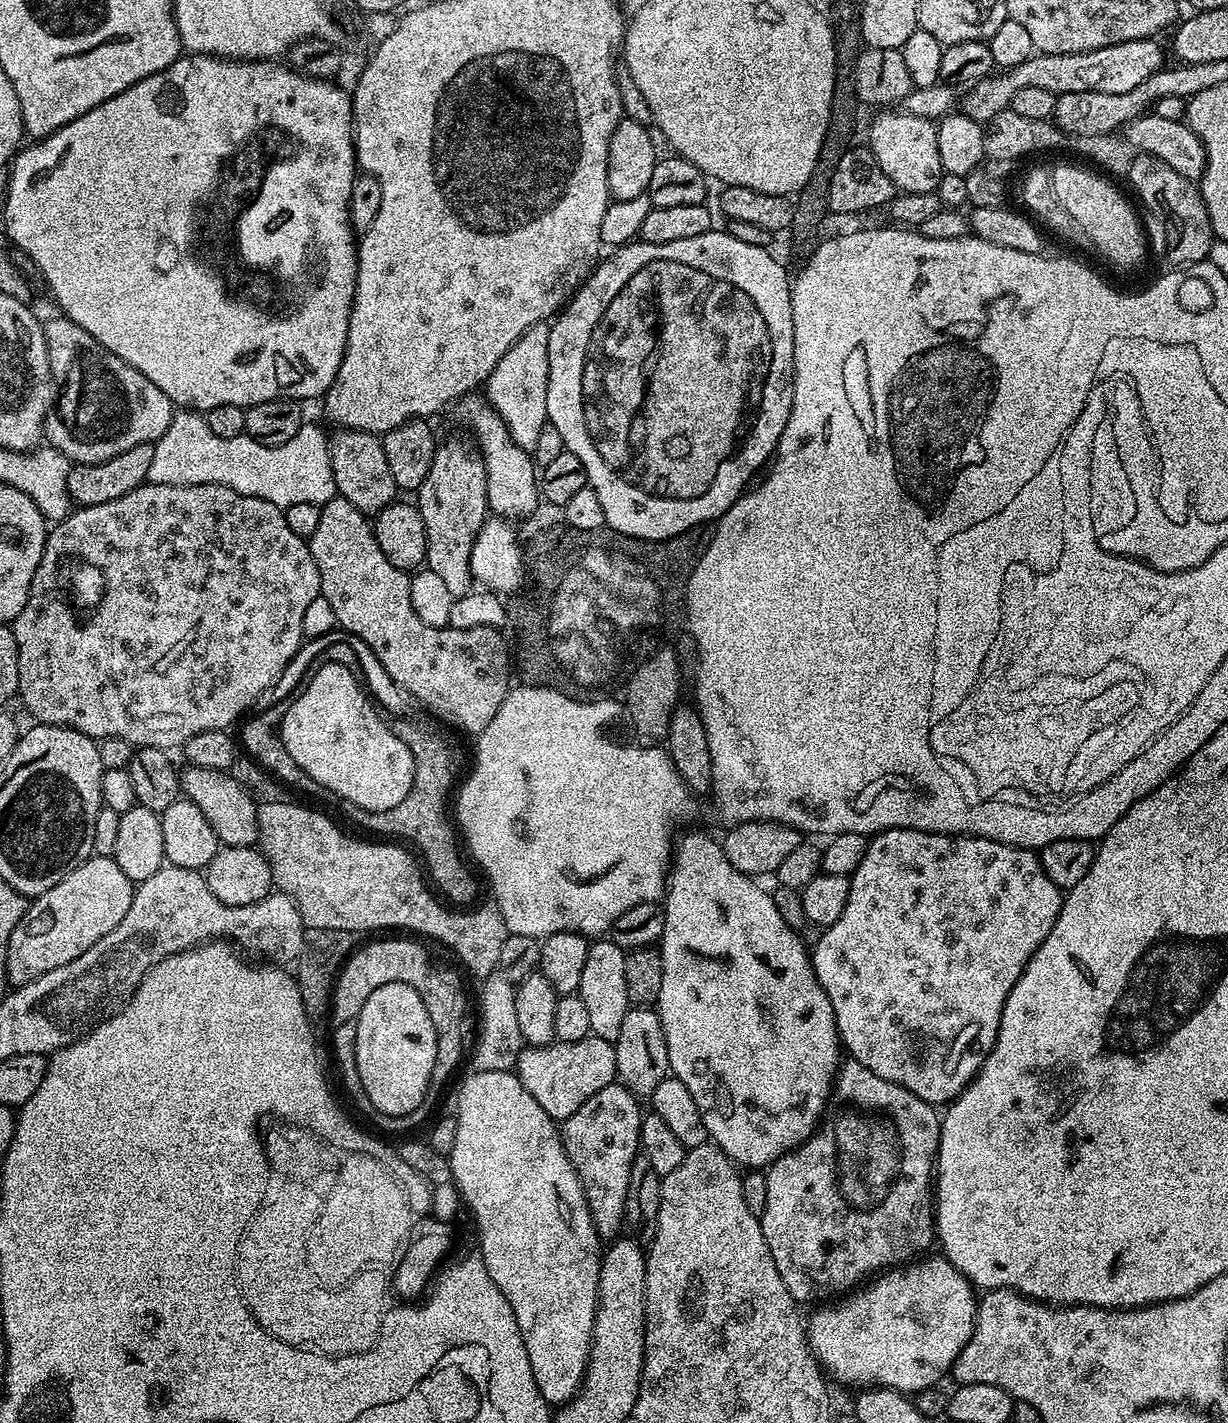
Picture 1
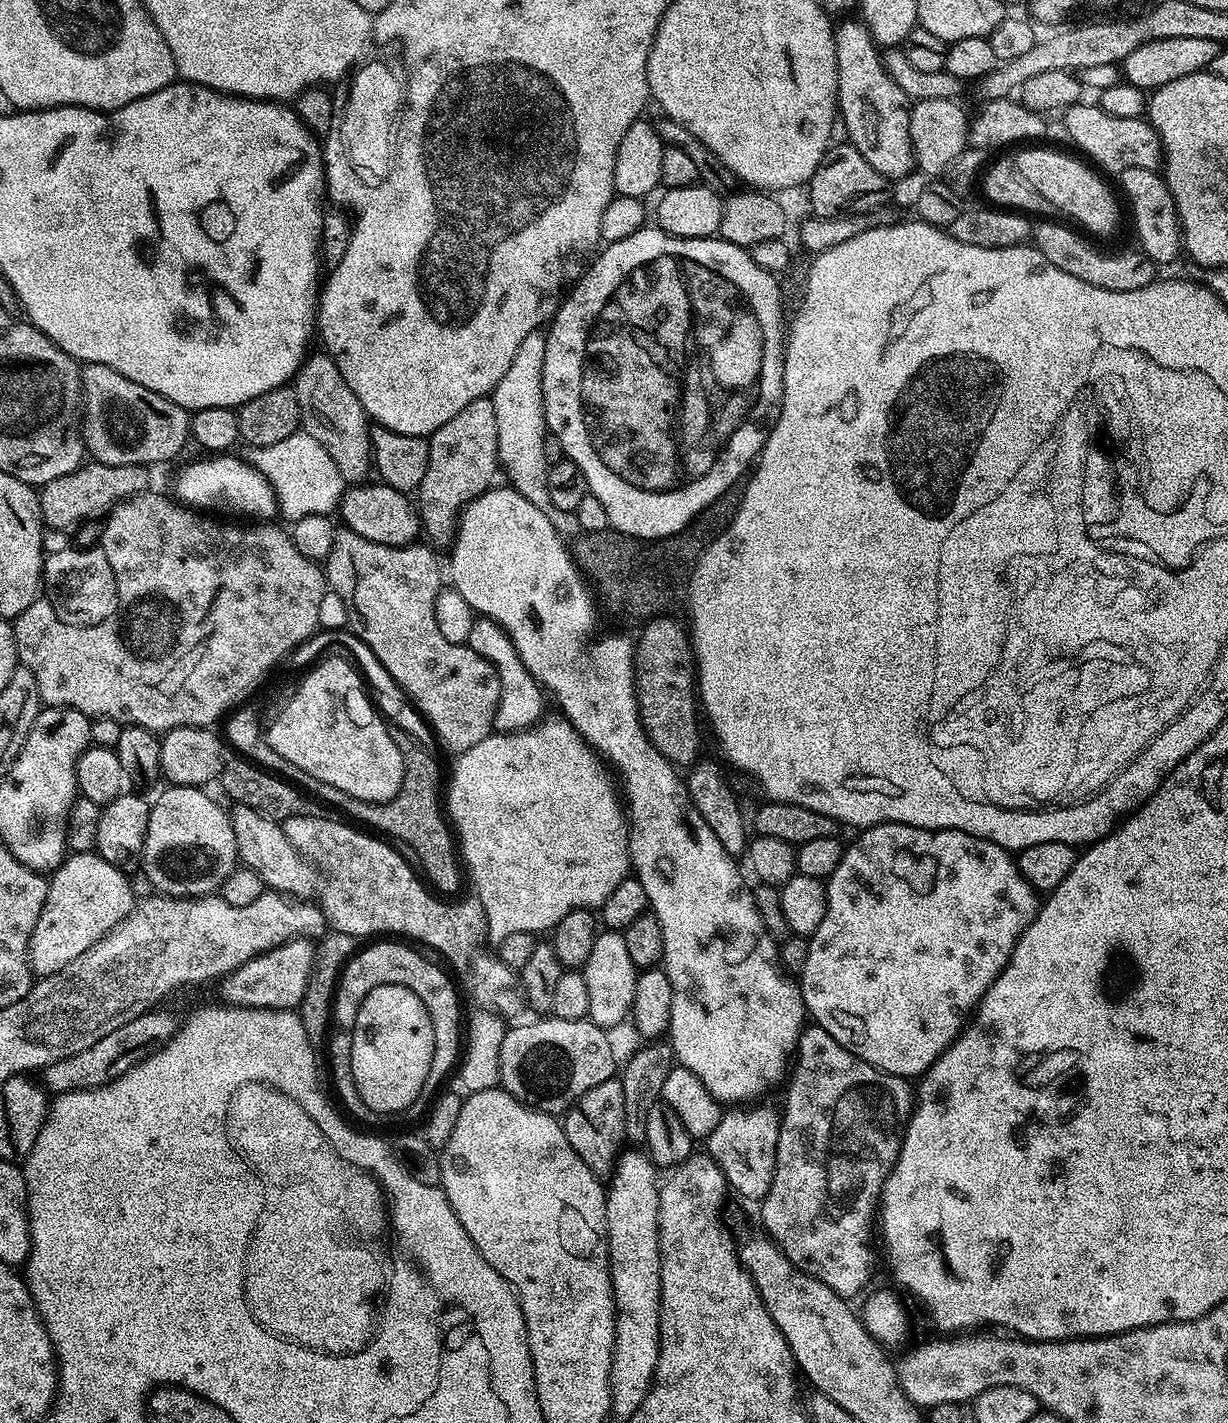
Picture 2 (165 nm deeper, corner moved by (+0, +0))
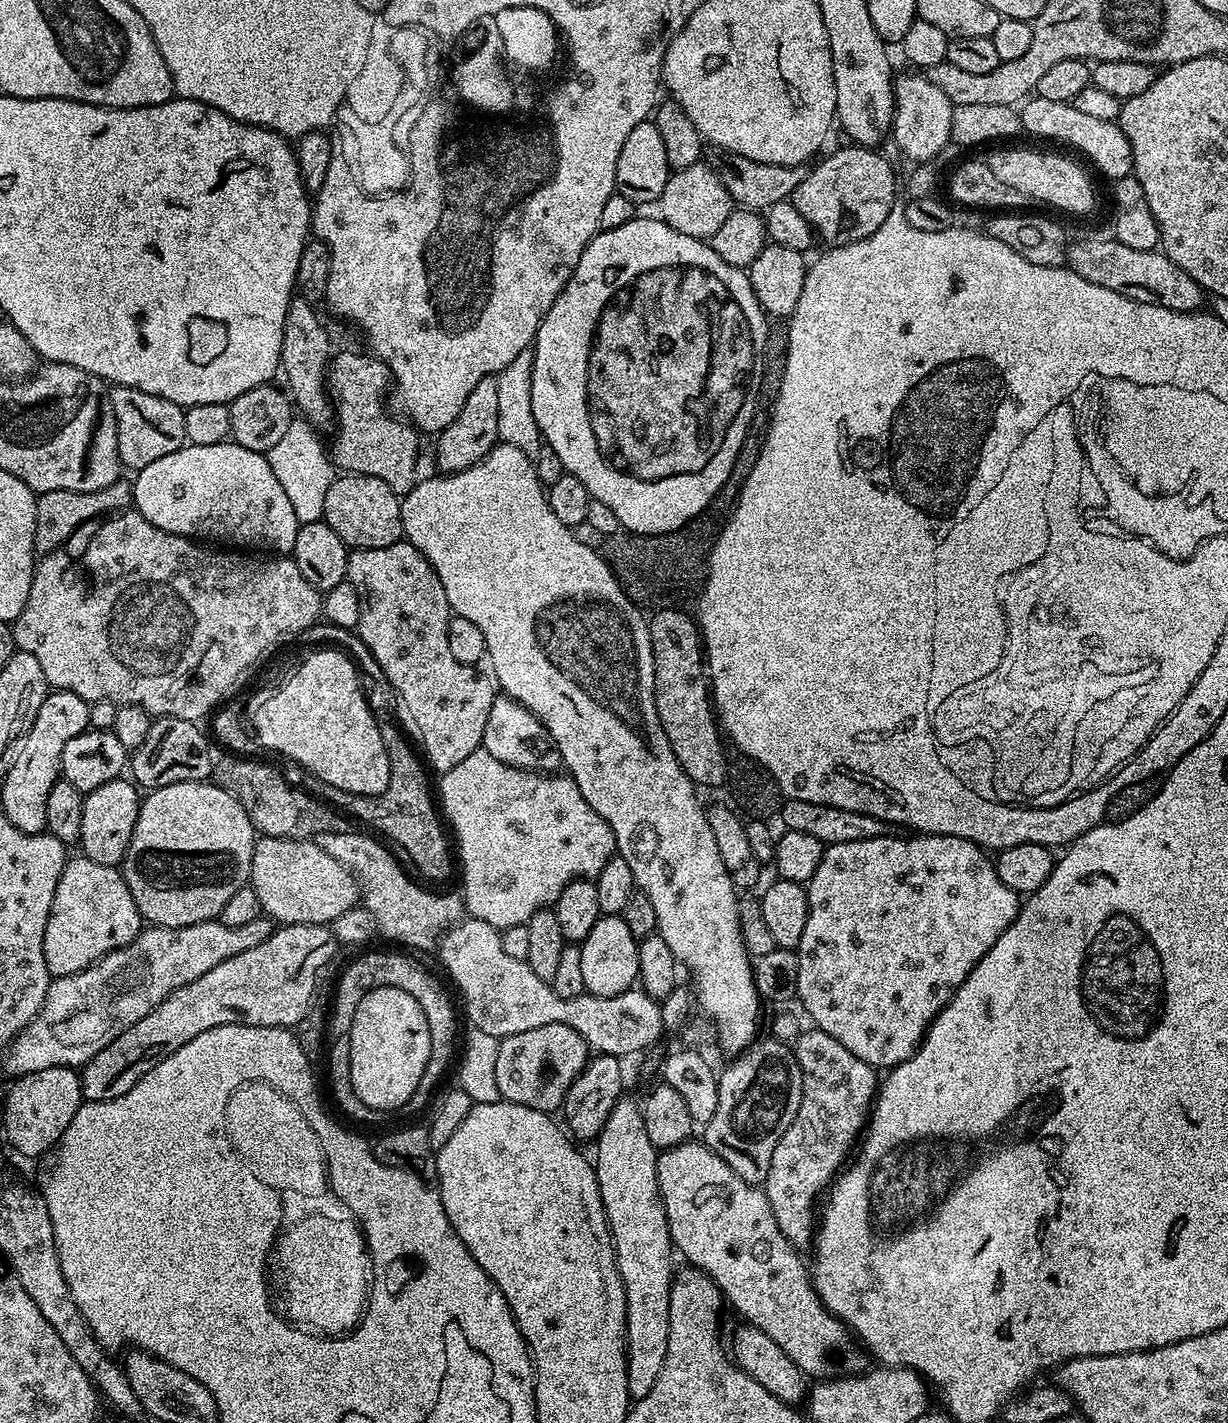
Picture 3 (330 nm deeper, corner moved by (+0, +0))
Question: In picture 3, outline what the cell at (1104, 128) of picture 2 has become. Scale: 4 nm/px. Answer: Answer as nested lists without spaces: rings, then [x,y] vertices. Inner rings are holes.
[[[1041,96],[1029,99],[1019,109],[1019,114],[1020,127],[1025,133],[1041,136],[1044,140],[1057,140],[1060,144],[1077,148],[1082,155],[1088,156],[1089,162],[1102,175],[1109,176],[1109,181],[1115,182],[1133,175],[1132,147],[1117,121],[1101,122],[1098,118],[1082,114],[1082,110],[1078,110],[1075,103],[1050,102]]]

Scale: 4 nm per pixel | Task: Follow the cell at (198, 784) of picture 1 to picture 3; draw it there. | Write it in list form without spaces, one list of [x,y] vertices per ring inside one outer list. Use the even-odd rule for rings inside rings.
[[[260,836],[252,855],[250,886],[258,894],[261,909],[281,925],[328,926],[339,915],[357,907],[361,899],[356,877],[312,840]]]

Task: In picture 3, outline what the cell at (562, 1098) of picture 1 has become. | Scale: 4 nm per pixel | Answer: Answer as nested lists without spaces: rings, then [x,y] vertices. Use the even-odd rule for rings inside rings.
[[[552,1024],[505,1036],[497,1046],[495,1077],[500,1099],[539,1112],[555,1113],[578,1074],[588,1065],[590,1047],[570,1026]]]

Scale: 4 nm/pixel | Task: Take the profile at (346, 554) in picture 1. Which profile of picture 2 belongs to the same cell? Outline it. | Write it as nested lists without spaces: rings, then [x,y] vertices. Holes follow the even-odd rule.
[[[341,527],[336,533],[334,544],[330,546],[330,554],[326,563],[323,565],[323,570],[327,587],[334,594],[338,594],[338,598],[342,598],[342,602],[346,606],[348,628],[351,633],[357,636],[358,639],[364,642],[374,652],[374,656],[378,658],[378,662],[382,662],[382,666],[389,671],[390,677],[394,678],[394,682],[405,692],[417,713],[425,718],[427,724],[435,733],[435,739],[440,744],[444,743],[452,751],[452,754],[459,754],[470,750],[474,746],[478,746],[478,742],[482,742],[487,736],[493,735],[496,711],[498,710],[498,702],[500,701],[500,679],[490,661],[479,656],[467,644],[446,642],[446,638],[442,638],[442,633],[438,631],[438,622],[434,622],[434,602],[436,601],[437,591],[442,584],[442,581],[440,581],[440,564],[436,561],[435,554],[431,552],[433,549],[431,547],[428,548],[423,548],[420,542],[405,544],[402,548],[387,548],[378,542],[370,542],[370,538],[362,538],[362,534],[354,534],[348,528]]]

